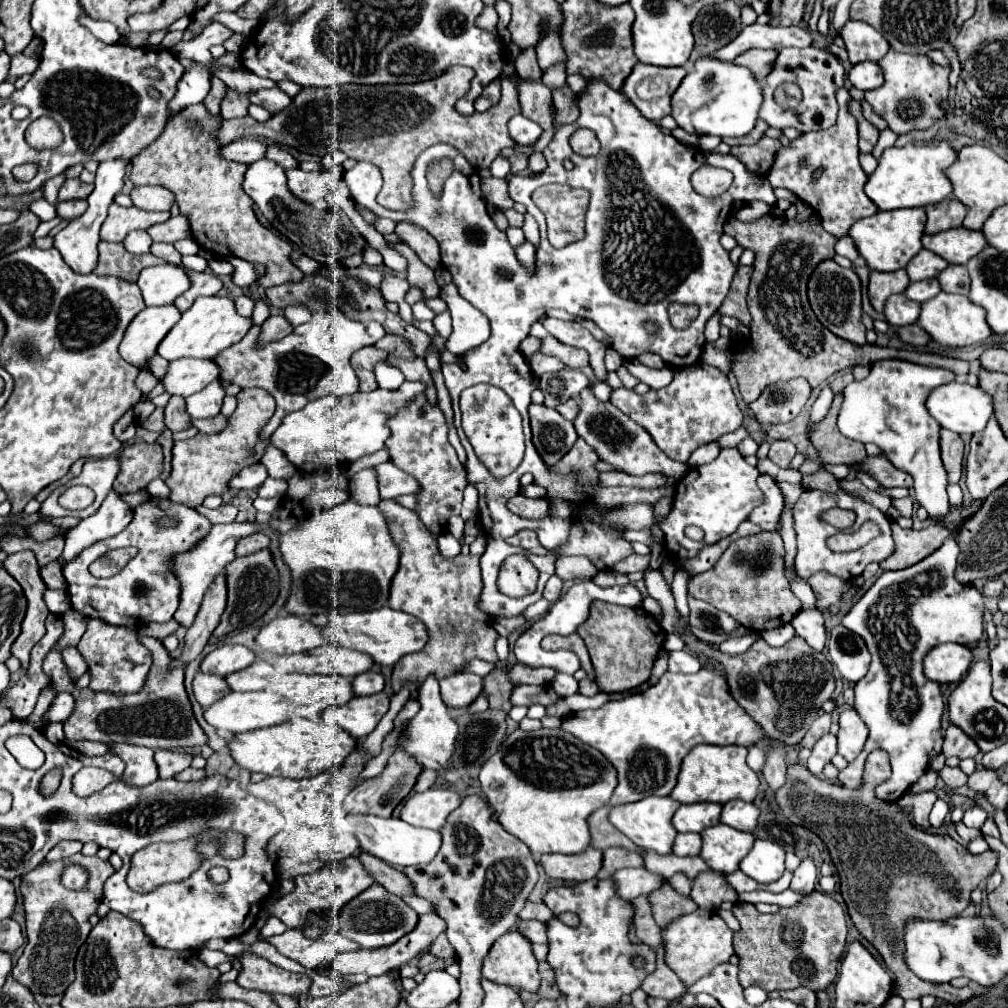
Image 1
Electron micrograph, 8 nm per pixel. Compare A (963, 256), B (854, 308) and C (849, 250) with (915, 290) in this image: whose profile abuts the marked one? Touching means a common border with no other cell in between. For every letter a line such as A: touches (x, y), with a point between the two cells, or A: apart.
A: apart
B: apart
C: apart

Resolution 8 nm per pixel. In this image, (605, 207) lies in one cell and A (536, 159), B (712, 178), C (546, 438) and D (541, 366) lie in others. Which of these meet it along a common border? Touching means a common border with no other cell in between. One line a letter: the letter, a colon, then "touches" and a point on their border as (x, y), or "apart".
A: touches (546, 162)
B: touches (715, 167)
C: touches (532, 441)
D: touches (530, 368)

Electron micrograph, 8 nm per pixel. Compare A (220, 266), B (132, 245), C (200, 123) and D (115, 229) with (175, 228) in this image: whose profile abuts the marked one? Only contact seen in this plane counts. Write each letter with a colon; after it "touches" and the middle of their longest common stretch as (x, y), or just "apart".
A: apart
B: touches (150, 236)
C: touches (189, 223)
D: touches (158, 223)

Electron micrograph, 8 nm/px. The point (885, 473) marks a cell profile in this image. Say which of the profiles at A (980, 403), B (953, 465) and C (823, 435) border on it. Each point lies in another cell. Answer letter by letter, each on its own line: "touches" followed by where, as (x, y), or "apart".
A: apart
B: apart
C: touches (859, 462)

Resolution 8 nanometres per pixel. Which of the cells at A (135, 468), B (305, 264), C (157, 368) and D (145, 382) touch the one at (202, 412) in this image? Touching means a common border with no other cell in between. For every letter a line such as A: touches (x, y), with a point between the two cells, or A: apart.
A: apart
B: apart
C: apart
D: apart

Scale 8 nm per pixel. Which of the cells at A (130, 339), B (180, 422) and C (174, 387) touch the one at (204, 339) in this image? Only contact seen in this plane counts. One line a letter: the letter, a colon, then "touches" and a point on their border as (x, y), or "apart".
A: touches (167, 332)
B: apart
C: touches (192, 357)

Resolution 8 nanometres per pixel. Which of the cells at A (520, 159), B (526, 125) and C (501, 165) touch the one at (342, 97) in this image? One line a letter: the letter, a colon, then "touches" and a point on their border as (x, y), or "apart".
A: touches (507, 147)
B: touches (508, 129)
C: touches (494, 159)

